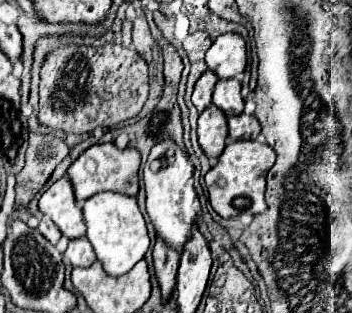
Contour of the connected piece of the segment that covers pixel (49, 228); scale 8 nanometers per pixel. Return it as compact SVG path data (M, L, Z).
M43 217L43 219L41 219L41 223L39 223L39 231L41 231L41 235L43 235L45 239L49 239L53 245L57 245L57 241L61 239L61 231L59 231L59 227L57 227L49 217Z

